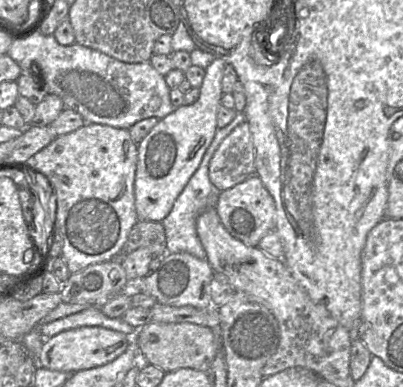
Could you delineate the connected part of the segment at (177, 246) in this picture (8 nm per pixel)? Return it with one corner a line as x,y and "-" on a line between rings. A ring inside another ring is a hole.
237,113
235,118
227,126
217,129
214,138
203,155
197,170
191,176
185,188
175,200
170,213
161,221
166,236
167,253
185,252
201,260
206,259
207,254
197,235
196,220
205,209
216,206
218,196
221,192
211,183
209,179
209,163
223,139
229,135
234,128
243,122
245,122
244,113

